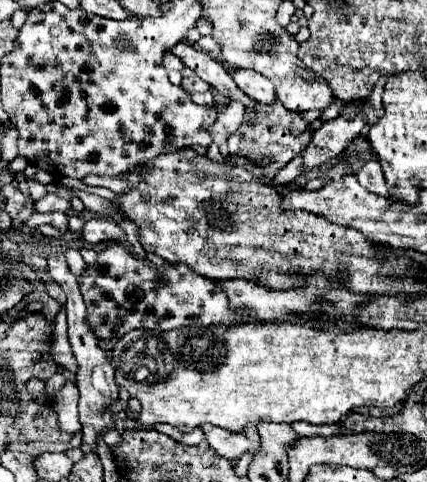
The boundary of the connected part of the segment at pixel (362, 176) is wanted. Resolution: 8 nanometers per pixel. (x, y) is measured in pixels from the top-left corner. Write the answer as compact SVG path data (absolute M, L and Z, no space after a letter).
M369 160L365 162L359 170L357 170L357 182L367 188L369 192L377 194L377 196L387 196L387 184L385 184L385 176L383 170L379 166L377 160Z

